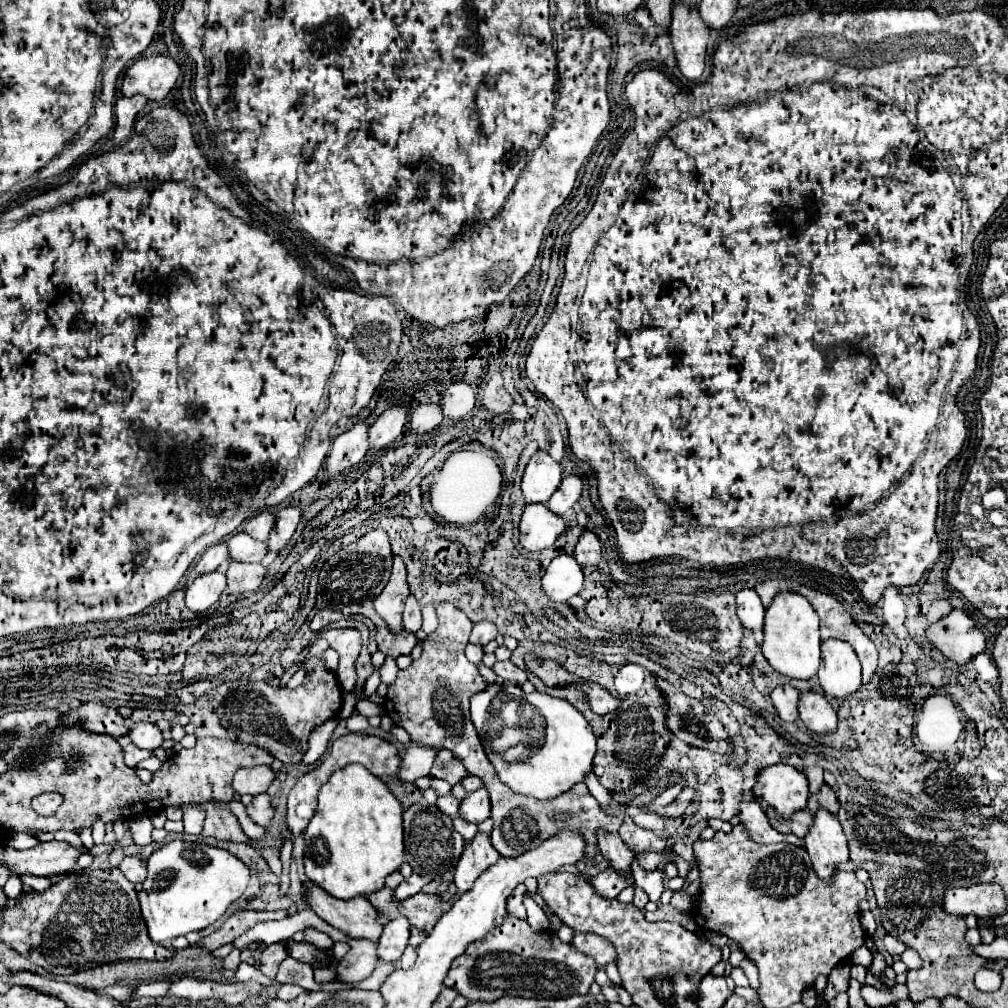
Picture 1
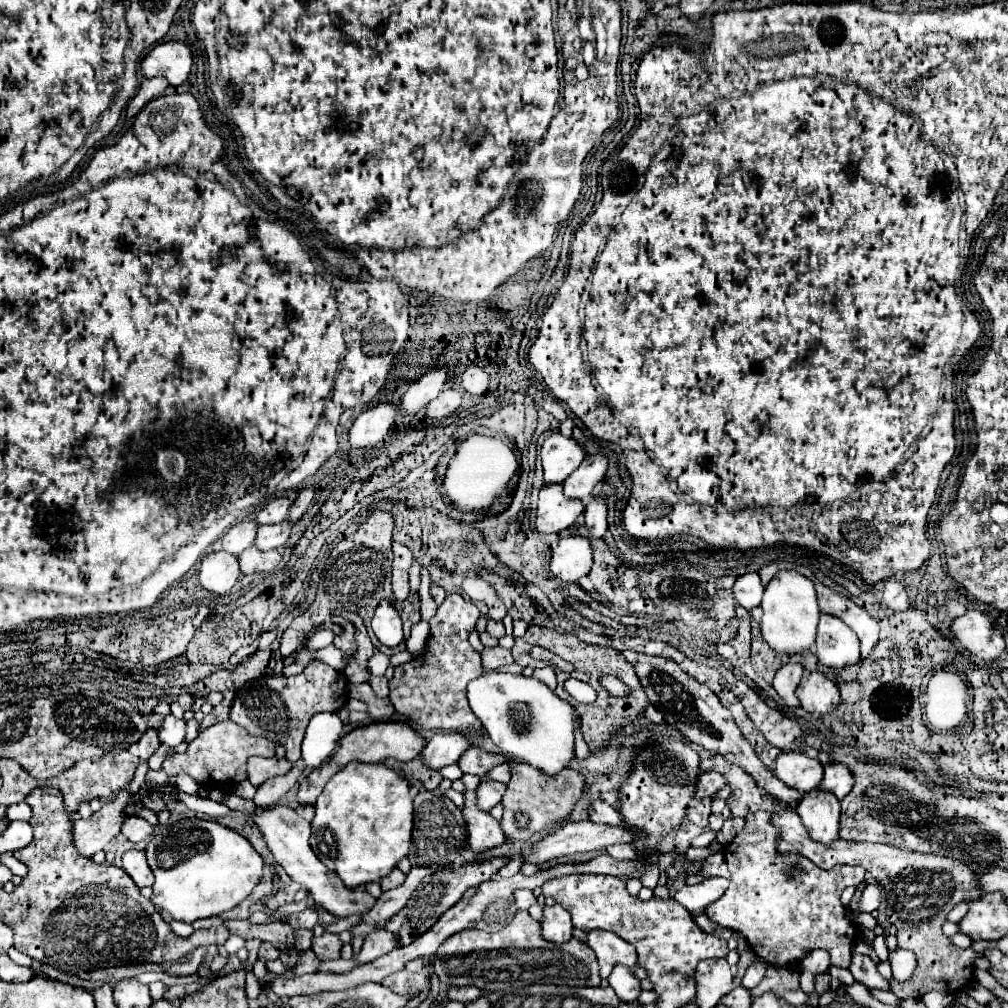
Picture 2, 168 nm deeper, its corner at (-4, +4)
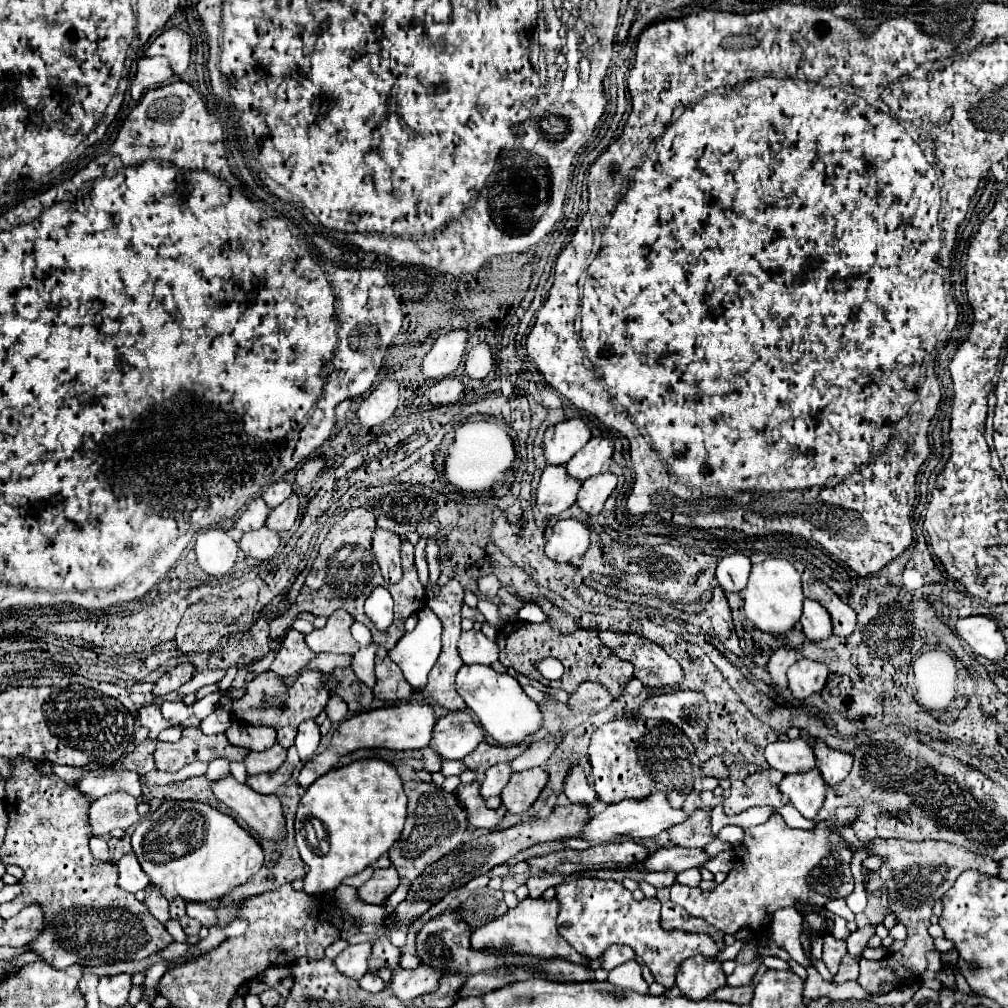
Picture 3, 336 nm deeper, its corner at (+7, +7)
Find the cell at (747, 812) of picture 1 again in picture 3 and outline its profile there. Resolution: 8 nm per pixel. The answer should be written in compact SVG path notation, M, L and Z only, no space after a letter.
M876 839L874 843L870 843L870 853L886 857L886 863L880 867L878 873L882 877L882 883L888 885L892 913L896 913L900 923L904 923L908 929L906 945L902 951L896 951L884 957L882 961L864 961L864 959L860 961L860 977L856 979L856 983L878 995L880 981L894 983L906 977L918 977L926 971L926 953L934 949L934 941L928 935L932 907L936 901L942 899L946 889L954 885L956 877L966 869L978 869L984 871L986 875L998 875L1000 865L988 855L974 855L970 849L946 841L912 843L912 841L896 841L896 839L888 839L888 841Z

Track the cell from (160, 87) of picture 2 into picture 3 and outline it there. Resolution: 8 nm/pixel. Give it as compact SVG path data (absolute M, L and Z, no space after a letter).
M144 57L138 61L138 71L136 77L130 85L130 95L134 101L138 101L148 89L166 83L174 77L170 69L170 61L162 57Z

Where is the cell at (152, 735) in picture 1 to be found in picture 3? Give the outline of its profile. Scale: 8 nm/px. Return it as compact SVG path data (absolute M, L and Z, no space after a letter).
M164 701L162 703L162 715L170 719L174 725L180 725L184 719L190 717L190 707L184 701Z

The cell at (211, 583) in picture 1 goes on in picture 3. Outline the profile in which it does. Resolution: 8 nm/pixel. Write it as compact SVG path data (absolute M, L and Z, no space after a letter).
M208 529L196 539L198 565L214 575L226 575L238 557L238 543L224 529Z

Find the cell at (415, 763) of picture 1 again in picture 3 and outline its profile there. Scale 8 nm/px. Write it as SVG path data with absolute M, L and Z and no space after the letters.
M462 709L462 711L452 711L444 717L438 719L436 727L434 727L434 735L432 735L432 743L430 747L436 749L440 753L442 759L464 759L468 753L472 753L480 743L484 741L484 731L482 727L474 721L474 717L470 715L470 711Z

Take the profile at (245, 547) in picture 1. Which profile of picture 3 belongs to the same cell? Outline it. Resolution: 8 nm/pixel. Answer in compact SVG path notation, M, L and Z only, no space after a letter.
M292 493L284 503L280 503L278 507L274 507L270 511L270 519L266 521L266 527L270 527L272 531L290 531L292 525L296 523L298 517L298 507L300 507L300 497L298 493Z

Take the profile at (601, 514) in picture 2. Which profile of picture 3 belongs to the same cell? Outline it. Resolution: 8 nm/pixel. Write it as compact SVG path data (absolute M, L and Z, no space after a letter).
M600 471L598 475L586 479L580 487L578 493L578 505L590 513L590 515L598 515L606 503L606 499L610 497L610 493L616 489L618 477L612 471Z

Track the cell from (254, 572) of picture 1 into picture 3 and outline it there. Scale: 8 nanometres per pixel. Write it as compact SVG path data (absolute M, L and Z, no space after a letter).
M266 527L256 529L256 531L248 531L242 535L240 539L240 549L254 559L272 559L276 549L280 545L280 535L276 531L270 531Z

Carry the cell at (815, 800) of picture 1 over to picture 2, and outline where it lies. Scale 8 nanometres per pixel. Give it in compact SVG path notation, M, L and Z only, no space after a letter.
M831 762L825 766L825 776L819 784L819 790L831 792L837 796L837 800L843 800L853 788L853 776L847 770L847 766L839 762Z

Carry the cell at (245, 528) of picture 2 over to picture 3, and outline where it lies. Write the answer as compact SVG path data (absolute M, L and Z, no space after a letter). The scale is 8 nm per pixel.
M256 497L256 499L250 501L246 511L240 515L234 529L240 531L240 533L254 531L254 529L258 529L258 527L262 527L266 523L268 515L270 515L270 507L266 505L266 501L262 497Z

